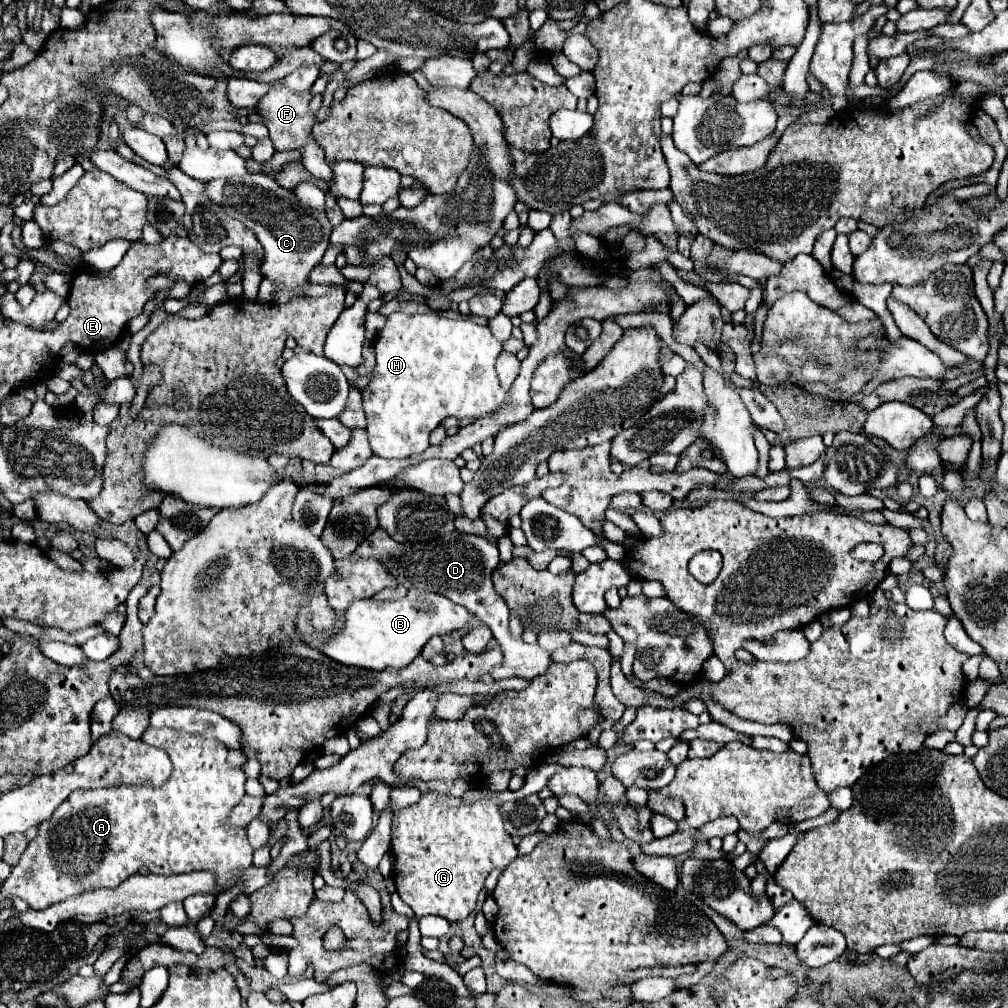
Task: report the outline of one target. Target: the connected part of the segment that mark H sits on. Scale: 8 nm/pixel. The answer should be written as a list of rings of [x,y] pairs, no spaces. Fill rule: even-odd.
[[[392,313],[374,347],[376,367],[368,385],[362,389],[362,409],[368,421],[368,443],[372,453],[378,457],[402,459],[414,453],[422,453],[430,445],[430,431],[436,429],[444,417],[452,415],[456,419],[478,419],[486,413],[498,411],[502,401],[506,399],[506,391],[500,387],[494,369],[496,357],[502,353],[502,343],[486,325],[476,325],[468,319],[448,319],[438,313]]]

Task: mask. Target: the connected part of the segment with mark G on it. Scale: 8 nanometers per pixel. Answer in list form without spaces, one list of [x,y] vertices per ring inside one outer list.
[[[426,791],[416,805],[404,807],[392,829],[392,853],[396,857],[392,879],[400,899],[412,907],[416,917],[440,915],[448,921],[462,921],[476,907],[478,893],[490,871],[504,871],[516,857],[518,849],[504,829],[498,805],[490,799],[480,799],[476,805],[462,805],[462,799],[448,793]]]

